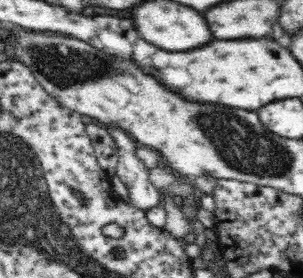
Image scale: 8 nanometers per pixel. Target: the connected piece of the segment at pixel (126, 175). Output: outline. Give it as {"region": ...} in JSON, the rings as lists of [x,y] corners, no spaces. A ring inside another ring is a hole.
{"region":[[[108,126],[107,129],[118,144],[120,157],[118,157],[116,174],[127,186],[132,205],[144,211],[150,207],[158,206],[160,191],[150,182],[149,169],[134,154],[134,143],[122,130],[112,128],[112,126]]]}

